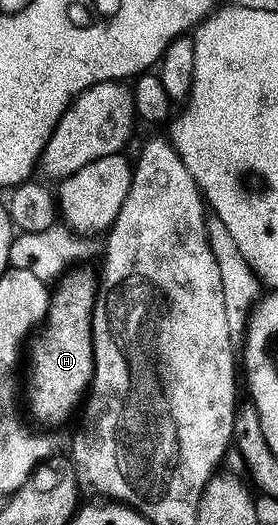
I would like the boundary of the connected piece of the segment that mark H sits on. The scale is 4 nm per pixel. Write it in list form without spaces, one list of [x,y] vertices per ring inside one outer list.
[[[78,267],[63,272],[53,285],[46,319],[28,344],[30,369],[24,372],[24,404],[30,407],[29,419],[38,426],[64,423],[73,414],[74,407],[76,412],[83,403],[90,381],[94,379],[94,339],[88,320],[94,317],[100,280],[95,269],[93,272],[90,268]]]

